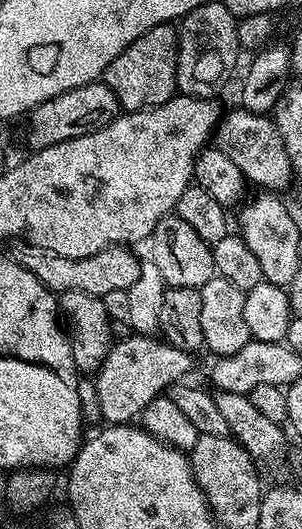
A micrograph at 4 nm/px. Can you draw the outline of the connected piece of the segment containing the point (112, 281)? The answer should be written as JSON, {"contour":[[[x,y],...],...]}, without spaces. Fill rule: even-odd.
{"contour":[[[108,245],[103,251],[95,255],[87,255],[83,259],[67,259],[35,248],[30,248],[25,252],[29,253],[20,254],[21,264],[30,269],[47,288],[52,289],[57,295],[74,289],[75,291],[87,291],[103,299],[107,291],[127,291],[131,283],[135,283],[141,270],[139,257],[133,254],[132,248],[124,245]]]}

